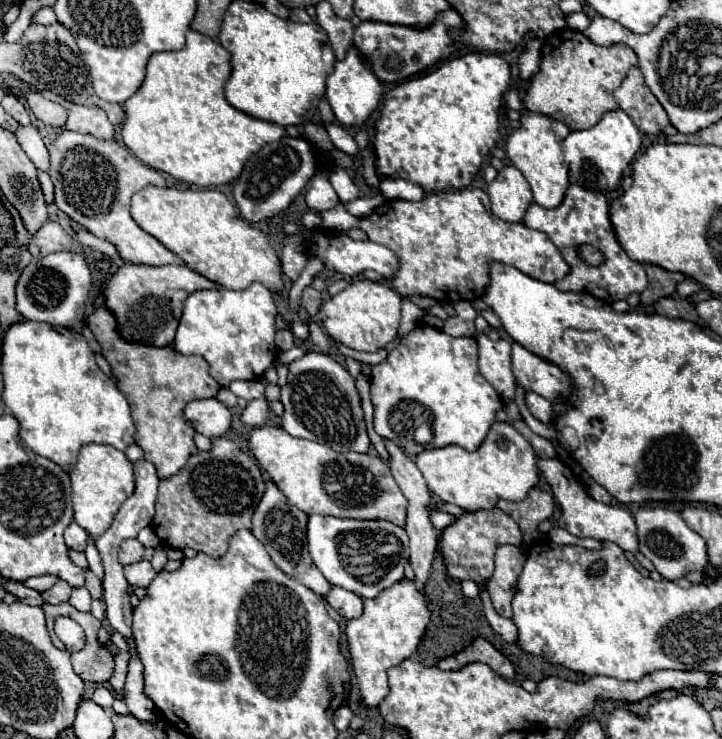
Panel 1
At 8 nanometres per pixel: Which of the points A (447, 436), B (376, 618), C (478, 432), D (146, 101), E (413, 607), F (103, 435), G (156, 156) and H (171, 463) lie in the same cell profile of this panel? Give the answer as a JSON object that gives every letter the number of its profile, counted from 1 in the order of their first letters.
{"A":1,"B":2,"C":1,"D":3,"E":2,"F":4,"G":3,"H":5}

